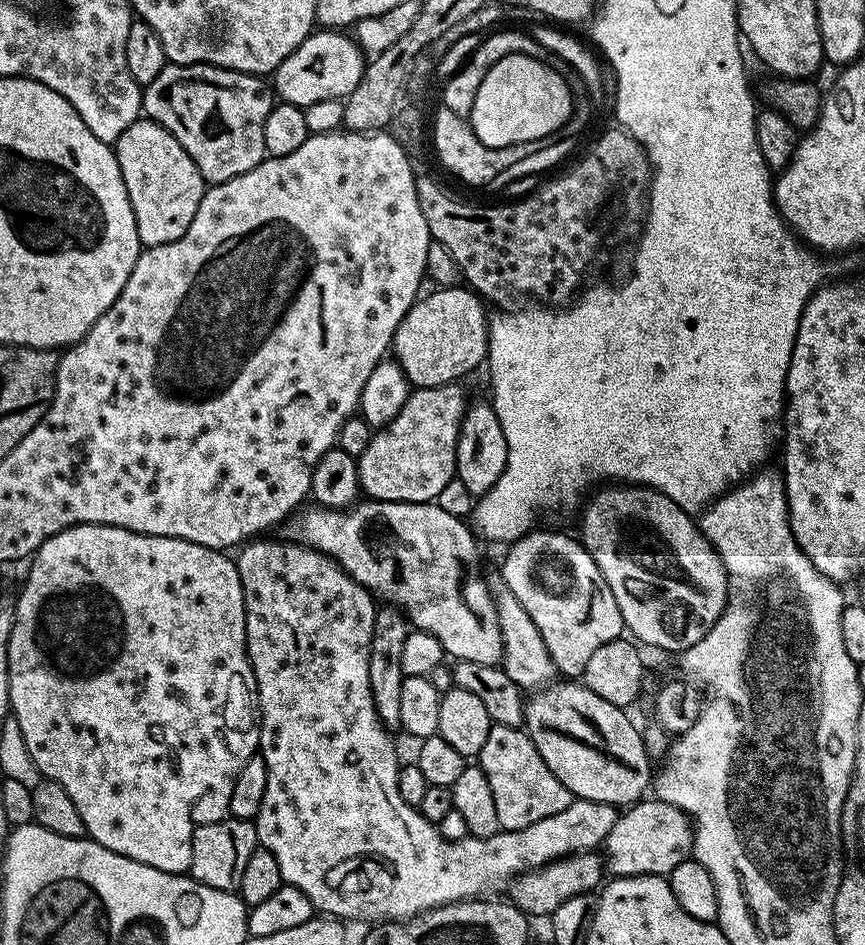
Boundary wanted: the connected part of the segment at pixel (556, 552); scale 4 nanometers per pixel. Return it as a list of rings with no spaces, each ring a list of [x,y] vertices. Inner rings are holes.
[[[529,530],[519,540],[507,545],[507,552],[502,563],[502,579],[504,584],[522,602],[522,610],[530,614],[534,626],[538,626],[538,634],[542,634],[542,642],[546,642],[546,650],[550,650],[550,658],[554,658],[557,673],[568,678],[583,677],[586,662],[598,646],[606,646],[606,642],[614,642],[625,635],[622,610],[618,610],[618,602],[606,586],[606,578],[602,578],[602,570],[598,570],[598,562],[585,550],[575,535],[567,536],[564,532],[536,532]]]

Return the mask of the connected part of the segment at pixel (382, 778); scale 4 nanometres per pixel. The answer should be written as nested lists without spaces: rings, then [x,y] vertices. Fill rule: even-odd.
[[[258,538],[253,542],[245,543],[239,549],[240,556],[235,557],[244,595],[248,661],[252,663],[256,679],[256,697],[260,700],[258,752],[266,762],[266,798],[262,798],[262,806],[258,810],[254,823],[259,847],[270,850],[270,854],[274,854],[284,883],[292,884],[298,890],[302,890],[302,894],[310,898],[312,907],[317,913],[327,914],[344,922],[356,919],[368,920],[367,922],[406,920],[409,916],[417,916],[419,912],[425,912],[428,908],[483,897],[484,888],[511,885],[521,872],[530,872],[552,860],[561,860],[562,857],[572,856],[575,852],[596,850],[603,845],[616,821],[617,805],[577,799],[573,799],[572,804],[566,806],[566,810],[558,814],[550,814],[550,818],[542,818],[542,822],[534,822],[522,830],[513,832],[501,830],[489,840],[477,836],[467,836],[461,840],[444,840],[437,825],[428,821],[413,805],[402,802],[402,794],[398,794],[398,774],[402,767],[402,760],[396,757],[396,744],[392,741],[393,733],[384,727],[374,710],[374,698],[370,694],[370,638],[374,634],[377,601],[371,592],[366,591],[358,582],[354,582],[354,578],[350,578],[350,574],[343,572],[336,561],[330,557],[323,556],[313,548],[307,548],[305,544],[264,539],[268,538]]]

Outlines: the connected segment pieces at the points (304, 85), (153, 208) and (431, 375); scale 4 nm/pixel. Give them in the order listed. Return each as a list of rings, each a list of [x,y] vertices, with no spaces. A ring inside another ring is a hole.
[[[316,30],[285,58],[274,73],[274,92],[285,104],[306,109],[326,98],[344,100],[358,86],[366,67],[366,56],[351,35],[340,30]]]
[[[138,118],[129,128],[122,130],[122,134],[114,142],[114,151],[122,170],[122,182],[126,182],[126,194],[134,210],[141,245],[153,248],[182,238],[190,222],[194,222],[194,214],[198,214],[198,206],[206,191],[204,175],[198,170],[194,158],[186,154],[182,142],[178,142],[178,138],[174,138],[174,134],[170,134],[170,130],[160,124],[147,118]]]
[[[460,284],[434,290],[412,304],[392,339],[393,357],[416,388],[455,383],[476,366],[481,367],[488,355],[489,317],[481,297]]]

